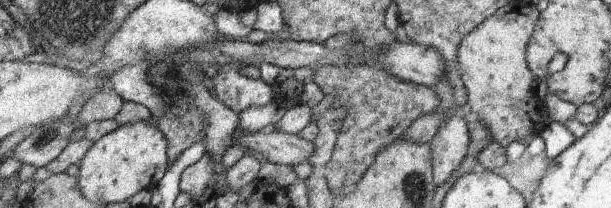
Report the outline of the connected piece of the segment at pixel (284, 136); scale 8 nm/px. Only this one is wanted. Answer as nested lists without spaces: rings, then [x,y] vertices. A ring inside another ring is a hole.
[[[273,123],[264,129],[259,127],[254,132],[242,131],[238,127],[232,136],[232,140],[240,140],[242,145],[247,146],[255,153],[258,152],[265,156],[265,159],[272,163],[279,164],[298,164],[304,162],[312,156],[314,144],[293,134],[288,134]]]

